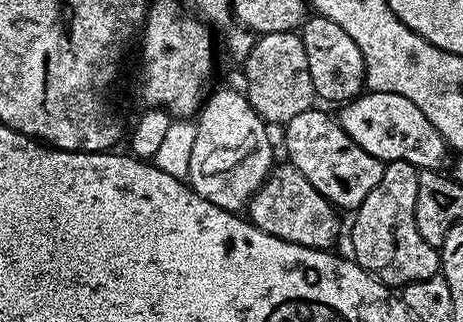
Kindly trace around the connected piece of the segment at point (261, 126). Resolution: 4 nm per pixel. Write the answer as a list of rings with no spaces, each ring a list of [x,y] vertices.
[[[242,89],[219,90],[212,98],[210,95],[195,122],[197,140],[193,140],[186,179],[191,189],[223,210],[242,211],[267,180],[276,161],[267,130],[268,123],[251,107]]]

